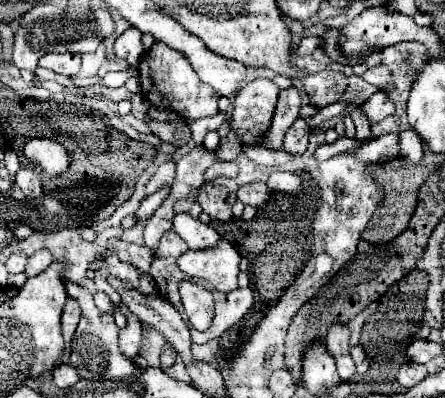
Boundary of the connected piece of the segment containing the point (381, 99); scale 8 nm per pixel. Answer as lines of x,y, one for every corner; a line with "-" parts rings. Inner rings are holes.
378,90
368,102
362,104
362,112
366,114
368,122
380,122
382,118
394,114
394,110
396,110
396,106
394,106
392,98
382,90

